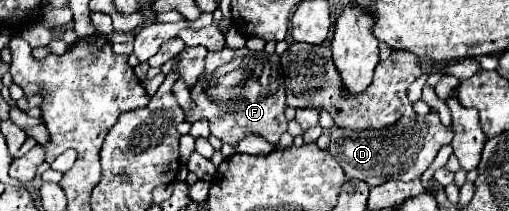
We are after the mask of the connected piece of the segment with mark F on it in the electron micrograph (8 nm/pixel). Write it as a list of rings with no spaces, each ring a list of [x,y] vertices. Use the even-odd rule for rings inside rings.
[[[223,48],[219,52],[209,52],[205,56],[205,72],[197,80],[197,84],[191,88],[191,98],[197,104],[195,110],[187,112],[185,120],[209,120],[211,134],[215,134],[219,140],[227,144],[237,144],[243,140],[245,134],[259,134],[267,142],[277,144],[281,134],[287,130],[287,118],[283,114],[285,110],[285,84],[283,84],[283,72],[279,66],[277,56],[267,56],[265,52],[249,52],[247,48],[241,50],[229,50]],[[235,68],[247,68],[245,76],[245,90],[243,94],[231,94],[227,90],[219,90],[219,78]]]

